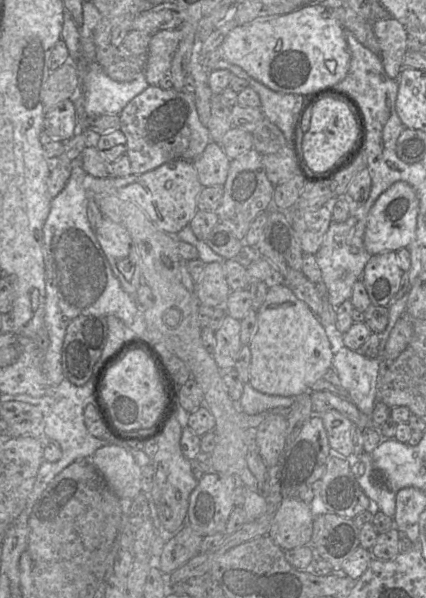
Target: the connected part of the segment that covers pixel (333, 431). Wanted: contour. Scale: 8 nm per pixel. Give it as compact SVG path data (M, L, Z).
M336 410L320 414L331 449L348 457L354 452L353 437L356 426L346 416Z

